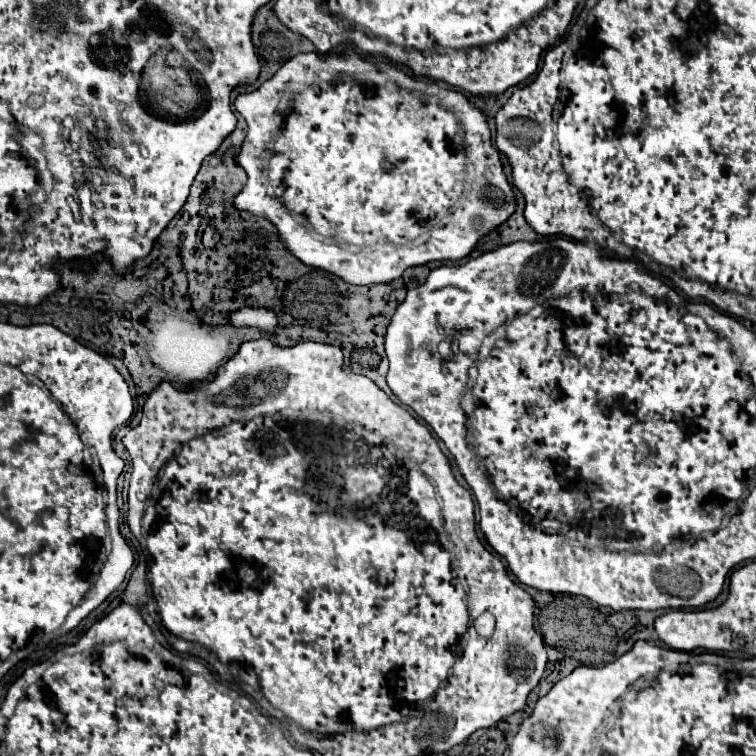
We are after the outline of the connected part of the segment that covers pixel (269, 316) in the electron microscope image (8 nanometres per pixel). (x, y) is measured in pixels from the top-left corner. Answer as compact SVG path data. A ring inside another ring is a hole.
M243 306L239 310L231 310L227 314L227 320L231 326L251 326L251 328L259 328L267 334L275 334L275 330L279 328L279 314L273 312L271 308L265 308L265 306L259 306L259 308L253 308L253 306Z

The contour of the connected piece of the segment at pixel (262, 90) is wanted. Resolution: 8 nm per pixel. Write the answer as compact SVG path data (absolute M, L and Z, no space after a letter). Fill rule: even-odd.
M345 52L345 56L317 56L317 54L299 54L285 62L281 70L277 70L275 76L265 80L257 90L243 92L235 98L237 112L247 120L247 136L241 146L239 164L245 168L249 180L245 188L237 194L235 206L239 210L253 212L257 216L269 218L277 230L283 244L307 266L323 268L339 278L343 278L349 284L381 284L397 280L409 266L427 264L431 260L461 260L465 258L477 244L481 236L485 236L489 230L503 224L515 210L515 194L511 192L511 184L507 182L503 174L503 164L499 158L499 152L491 144L491 132L487 126L485 116L481 110L471 106L467 98L457 90L445 90L439 86L427 86L421 80L415 80L407 76L403 70L397 70L391 64L383 64L383 70L377 64L371 64L363 58L359 58L355 52ZM293 86L303 88L295 96L285 96L285 88Z

